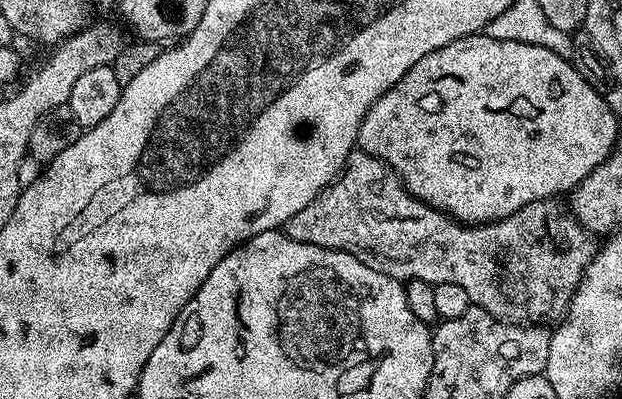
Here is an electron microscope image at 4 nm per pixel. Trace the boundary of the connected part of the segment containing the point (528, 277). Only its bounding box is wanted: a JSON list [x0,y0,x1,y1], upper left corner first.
[283,150,599,326]

